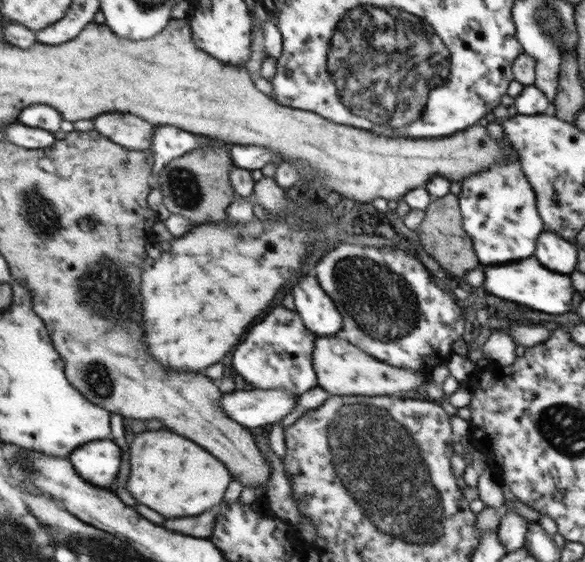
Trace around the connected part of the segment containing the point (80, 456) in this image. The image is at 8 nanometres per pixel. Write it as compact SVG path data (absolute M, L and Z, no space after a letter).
M98 440L76 449L68 458L82 478L107 489L114 484L120 472L122 450L112 440Z

